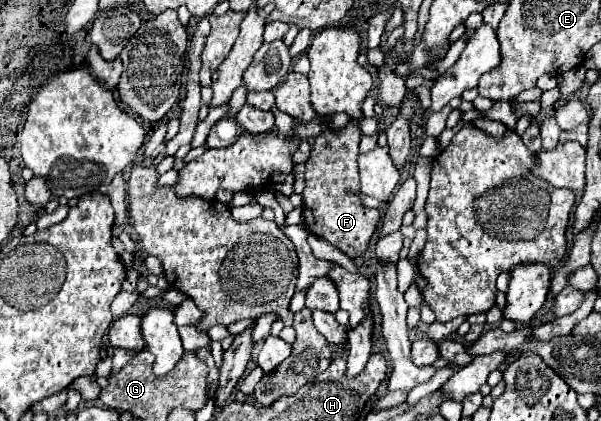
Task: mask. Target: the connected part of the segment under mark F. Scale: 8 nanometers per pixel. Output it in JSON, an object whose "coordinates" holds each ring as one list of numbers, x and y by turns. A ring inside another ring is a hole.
{"coordinates":[[354,123,338,131,330,131,326,127,314,143,310,159,306,163,306,187,304,187,304,223,308,231,330,241,348,257,360,257,370,237,374,235,380,213,378,209,368,209,362,205,360,197,352,191,360,191,358,183,358,145,360,145,360,129]]}

